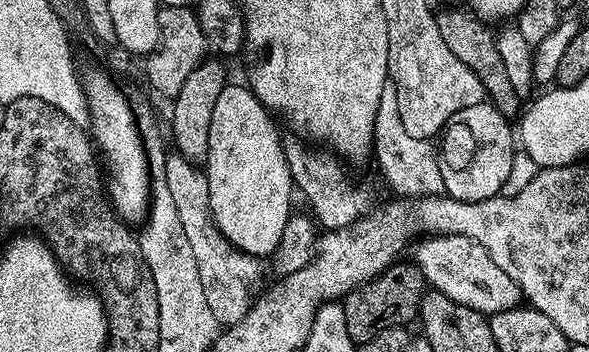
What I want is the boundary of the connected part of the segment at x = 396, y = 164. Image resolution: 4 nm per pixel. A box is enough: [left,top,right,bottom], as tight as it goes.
[373,80,444,199]

